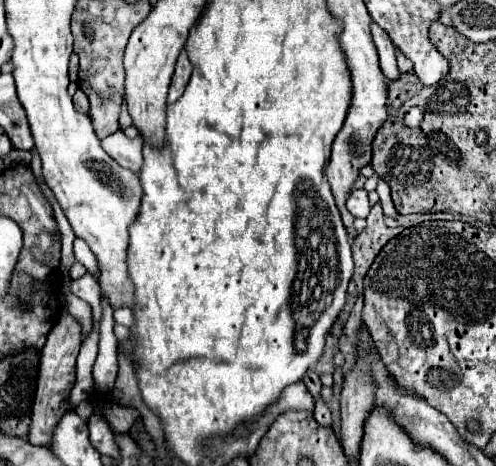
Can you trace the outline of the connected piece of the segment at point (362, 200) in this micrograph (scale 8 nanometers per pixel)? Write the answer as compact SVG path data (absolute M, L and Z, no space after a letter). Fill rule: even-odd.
M365 189L353 191L347 199L347 209L353 217L363 217L365 219L369 215L369 209L371 209L369 199L367 199L367 191Z

